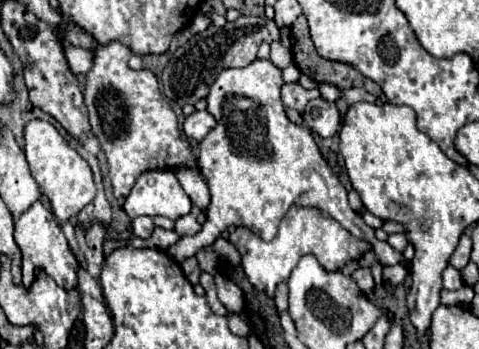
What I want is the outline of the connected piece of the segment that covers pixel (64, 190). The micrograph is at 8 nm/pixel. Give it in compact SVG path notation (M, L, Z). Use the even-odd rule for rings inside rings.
M32 119L24 129L26 139L26 159L30 165L30 173L36 179L42 195L50 201L52 211L58 221L74 219L96 195L92 171L88 163L60 137L56 127L42 119Z

